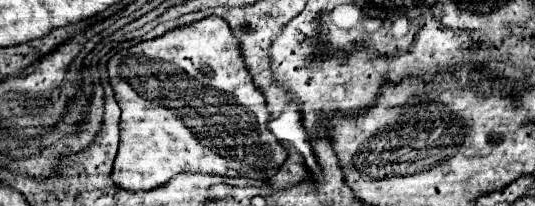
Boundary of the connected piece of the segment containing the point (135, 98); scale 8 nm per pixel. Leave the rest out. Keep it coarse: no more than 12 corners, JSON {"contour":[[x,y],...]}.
{"contour":[[217,16],[117,52],[111,174],[267,180],[287,158]]}

